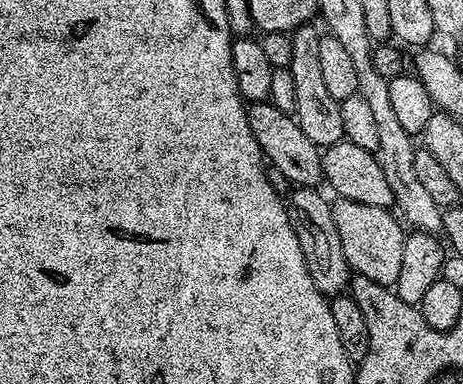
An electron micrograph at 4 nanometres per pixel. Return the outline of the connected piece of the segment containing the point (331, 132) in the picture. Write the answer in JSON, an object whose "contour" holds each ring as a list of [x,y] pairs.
{"contour":[[[316,25],[301,26],[291,34],[291,64],[287,69],[295,79],[295,112],[299,128],[307,135],[307,140],[319,148],[333,146],[345,137],[343,132],[343,112],[341,103],[331,96],[322,75],[322,65],[319,60],[319,44],[323,37],[322,31],[316,30]]]}

